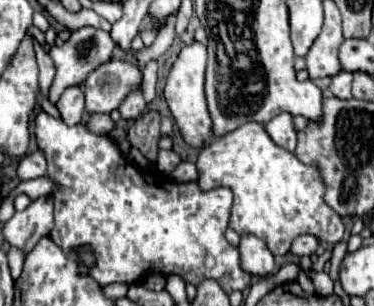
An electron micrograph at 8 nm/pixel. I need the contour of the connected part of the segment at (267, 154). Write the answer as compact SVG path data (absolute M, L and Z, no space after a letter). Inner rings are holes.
M248 122L234 132L214 138L210 144L206 144L198 156L198 184L202 188L216 188L216 186L228 186L234 192L234 206L230 216L230 228L234 228L238 234L254 234L260 240L266 242L270 252L274 256L284 256L290 252L292 242L302 234L312 234L322 242L340 242L344 236L344 224L342 218L324 202L324 180L320 174L320 168L314 164L302 164L294 152L278 146L266 132L266 128L260 122Z

